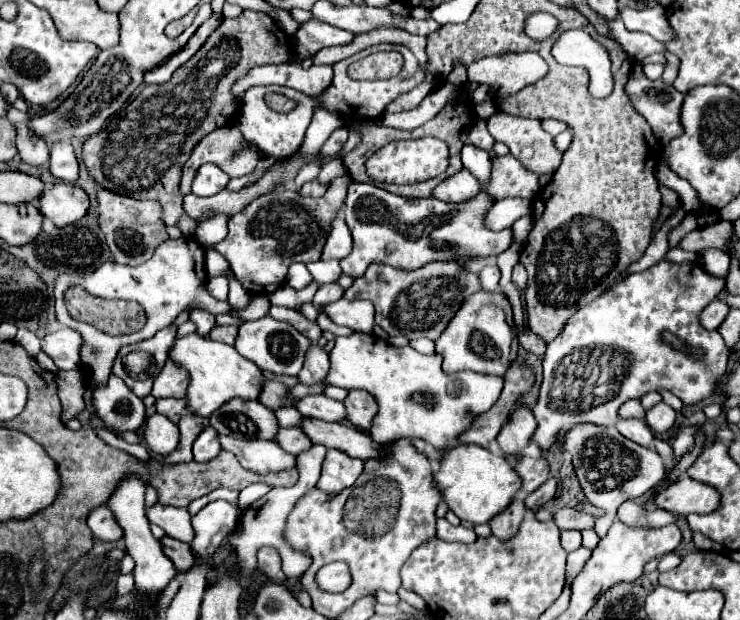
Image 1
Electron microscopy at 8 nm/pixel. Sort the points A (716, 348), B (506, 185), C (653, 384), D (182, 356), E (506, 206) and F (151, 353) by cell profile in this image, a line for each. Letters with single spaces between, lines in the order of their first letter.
A C
B
D
E
F

